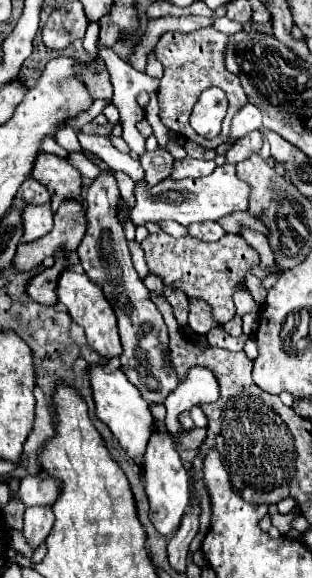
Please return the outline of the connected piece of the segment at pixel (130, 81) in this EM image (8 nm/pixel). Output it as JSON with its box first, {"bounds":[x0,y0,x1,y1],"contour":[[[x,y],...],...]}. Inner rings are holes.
{"bounds":[98,47,160,155],"contour":[[[98,47],[98,55],[102,61],[106,61],[108,73],[112,77],[112,85],[114,85],[112,103],[120,111],[120,119],[122,119],[122,127],[124,127],[122,139],[128,143],[130,151],[142,155],[146,151],[144,137],[138,133],[138,129],[134,125],[136,125],[136,121],[144,119],[144,111],[136,103],[136,97],[142,91],[156,93],[160,79],[154,79],[142,71],[136,71],[132,65],[124,63],[112,49]]]}

